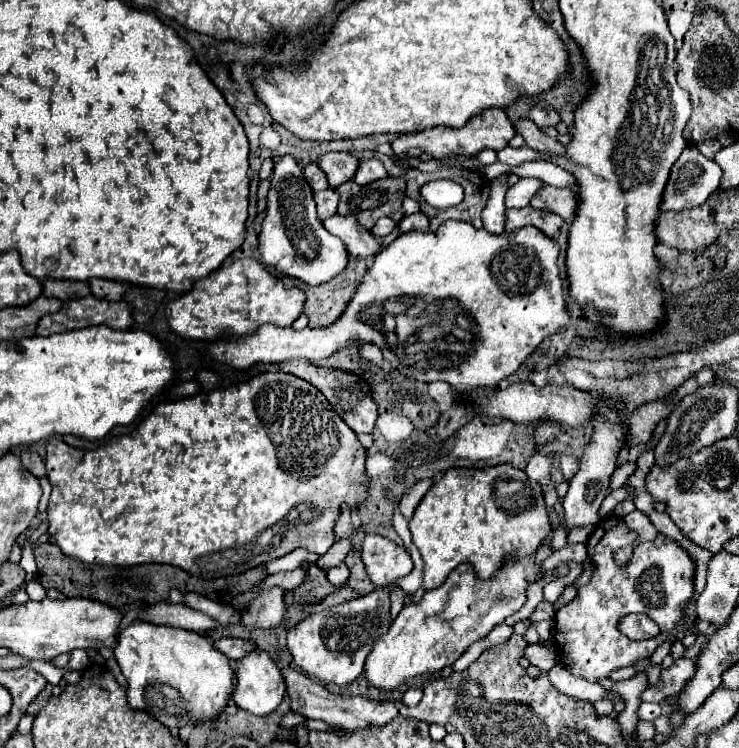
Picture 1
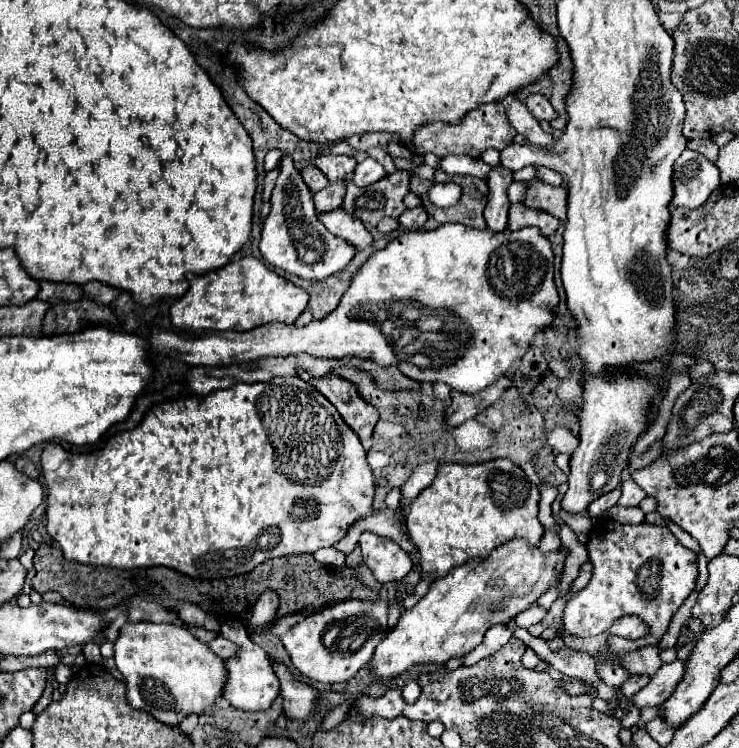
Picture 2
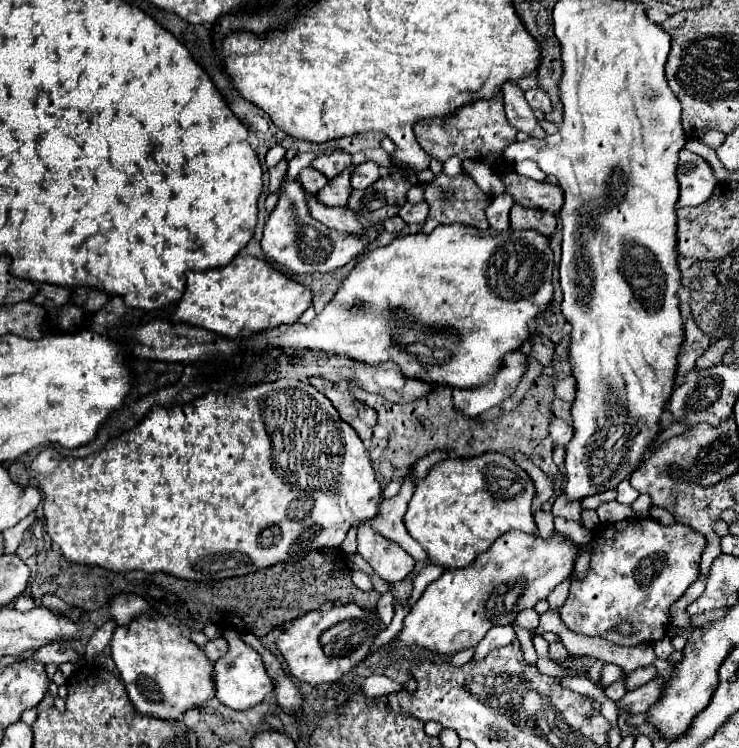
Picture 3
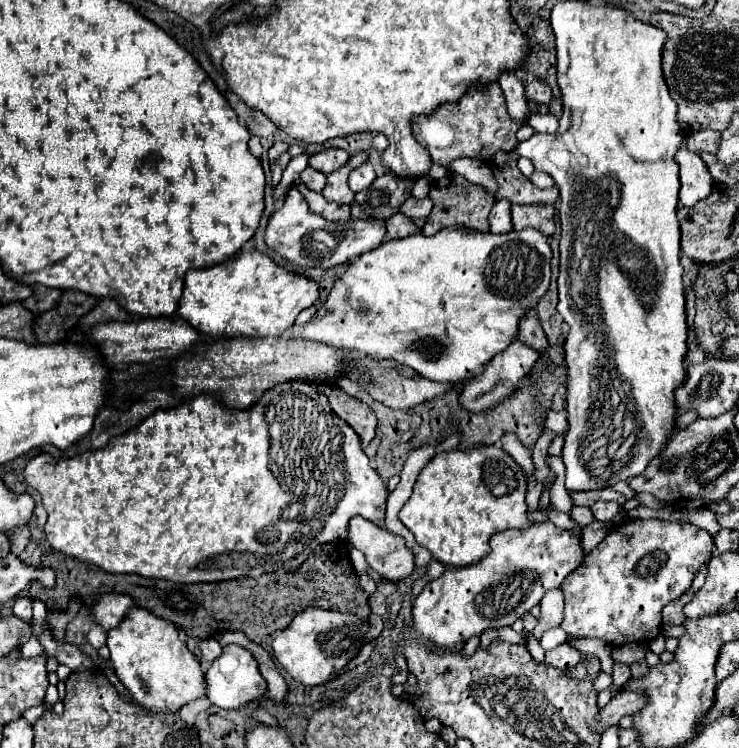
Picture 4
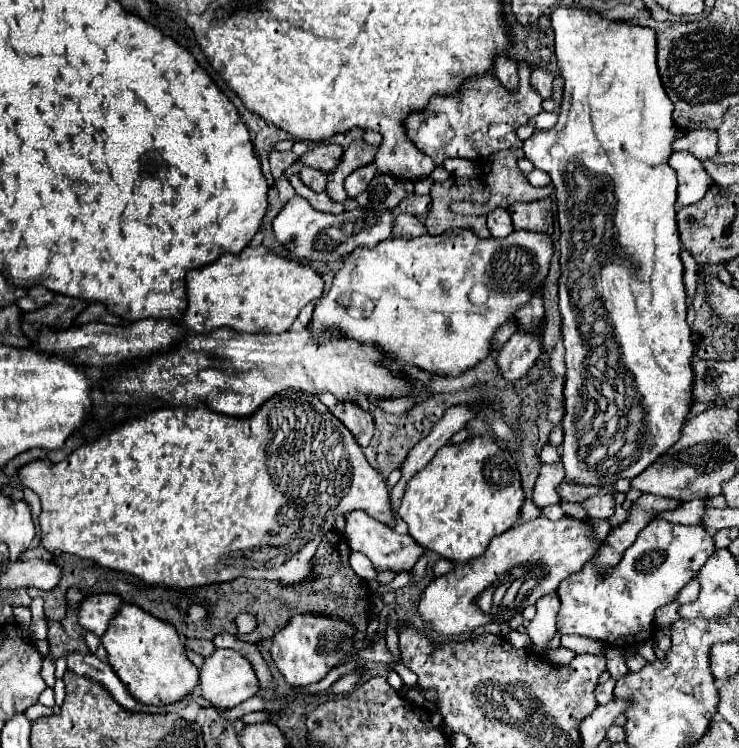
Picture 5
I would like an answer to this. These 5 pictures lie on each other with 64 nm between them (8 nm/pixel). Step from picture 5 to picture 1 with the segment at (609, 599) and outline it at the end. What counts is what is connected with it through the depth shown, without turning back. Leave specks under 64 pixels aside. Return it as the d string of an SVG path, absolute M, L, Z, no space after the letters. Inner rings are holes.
M612 514L592 532L588 556L594 564L592 580L586 586L580 586L572 602L562 606L554 616L552 638L562 650L562 658L568 662L568 672L582 676L588 682L598 682L618 668L650 658L662 642L682 640L684 634L696 632L696 622L682 624L688 602L694 596L694 564L688 552L674 540L660 536L652 542L638 542L638 534L632 532L620 516ZM624 546L632 546L634 554L626 568L618 568L612 552ZM632 612L646 612L660 626L658 638L636 642L624 636L618 630L618 622Z

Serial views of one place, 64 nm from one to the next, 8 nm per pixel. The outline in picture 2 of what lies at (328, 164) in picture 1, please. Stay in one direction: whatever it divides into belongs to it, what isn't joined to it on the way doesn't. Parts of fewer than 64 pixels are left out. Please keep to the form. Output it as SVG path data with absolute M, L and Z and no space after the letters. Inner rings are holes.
M326 154L326 156L318 156L314 160L314 164L326 174L326 178L334 184L340 180L348 180L350 174L356 168L356 160L352 156L334 156L334 154Z

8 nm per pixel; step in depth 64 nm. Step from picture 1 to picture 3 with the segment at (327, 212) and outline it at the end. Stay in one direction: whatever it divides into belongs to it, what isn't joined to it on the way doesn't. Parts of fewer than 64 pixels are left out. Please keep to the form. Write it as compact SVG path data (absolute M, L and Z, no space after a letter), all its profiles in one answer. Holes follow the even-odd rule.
M346 170L334 180L330 180L326 188L316 194L316 200L320 200L320 204L324 206L346 206L350 194L350 174L352 170Z

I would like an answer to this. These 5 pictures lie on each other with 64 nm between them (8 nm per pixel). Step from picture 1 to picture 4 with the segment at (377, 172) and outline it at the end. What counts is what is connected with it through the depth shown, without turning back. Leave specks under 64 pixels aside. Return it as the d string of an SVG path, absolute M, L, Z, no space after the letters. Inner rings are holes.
M368 160L368 162L364 162L362 166L358 166L358 168L350 174L348 186L350 186L354 192L360 192L360 190L368 188L368 184L372 184L374 178L376 178L376 170L374 170L374 164Z

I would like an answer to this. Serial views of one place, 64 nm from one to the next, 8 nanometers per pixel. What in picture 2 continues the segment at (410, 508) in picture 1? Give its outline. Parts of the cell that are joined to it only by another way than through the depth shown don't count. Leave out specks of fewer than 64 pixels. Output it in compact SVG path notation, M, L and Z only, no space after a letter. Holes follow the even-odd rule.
M433 460L419 464L412 473L412 476L401 488L401 499L404 504L410 505L419 493L432 483L436 476L439 462Z

